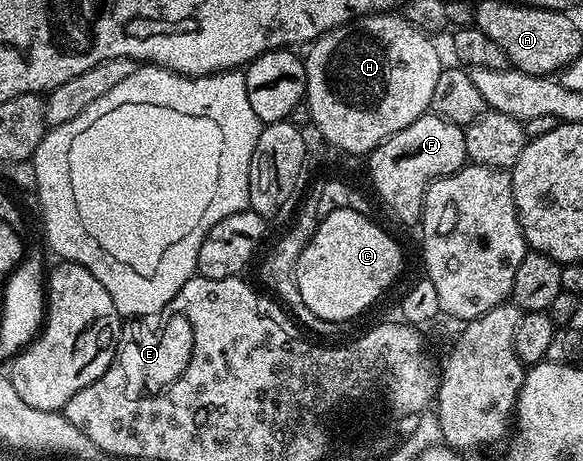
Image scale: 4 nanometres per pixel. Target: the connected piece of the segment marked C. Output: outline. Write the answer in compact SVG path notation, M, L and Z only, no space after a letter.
M338 208L325 216L318 225L314 237L302 249L302 257L298 257L296 266L296 284L298 293L302 293L302 301L306 301L306 309L318 318L325 319L337 325L343 324L343 319L352 319L360 315L392 282L404 263L404 255L400 247L379 227L370 222L369 216L356 213L350 208Z

